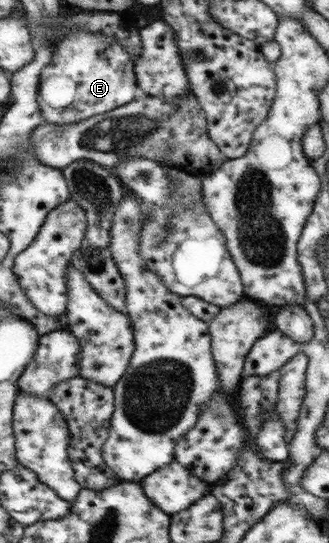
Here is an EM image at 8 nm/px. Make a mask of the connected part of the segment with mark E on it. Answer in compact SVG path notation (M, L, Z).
M71 28L63 36L63 40L56 43L51 63L41 71L37 102L43 112L43 123L69 124L69 122L77 122L77 120L109 112L133 101L137 87L134 61L123 44L115 42L113 38L101 32L91 32L87 28L77 28L77 30Z

